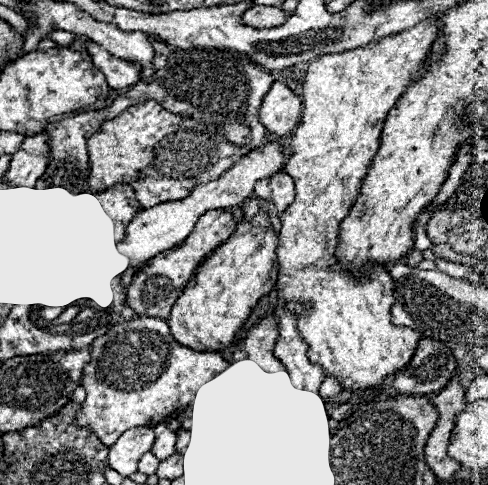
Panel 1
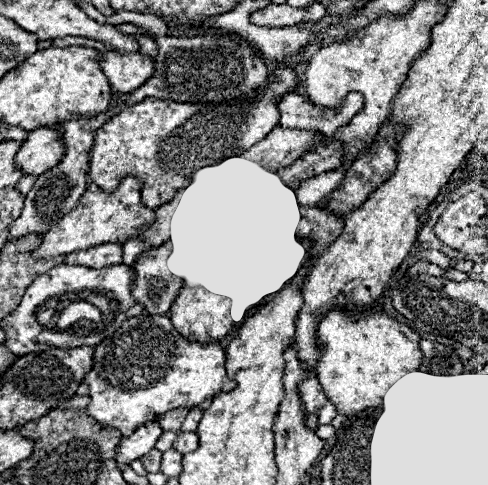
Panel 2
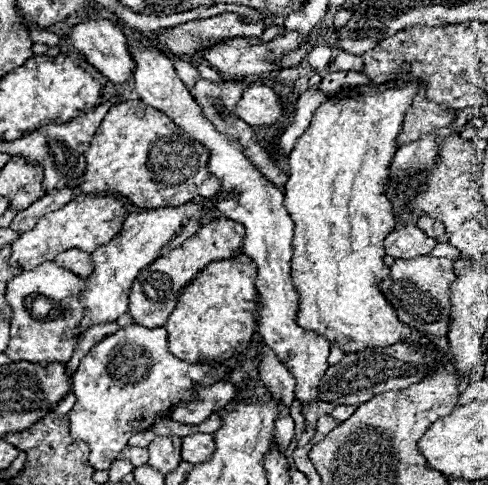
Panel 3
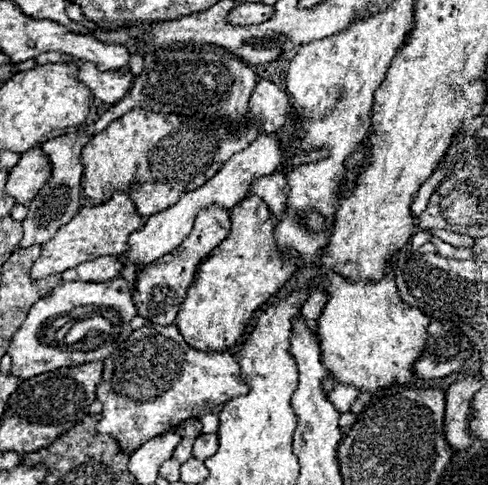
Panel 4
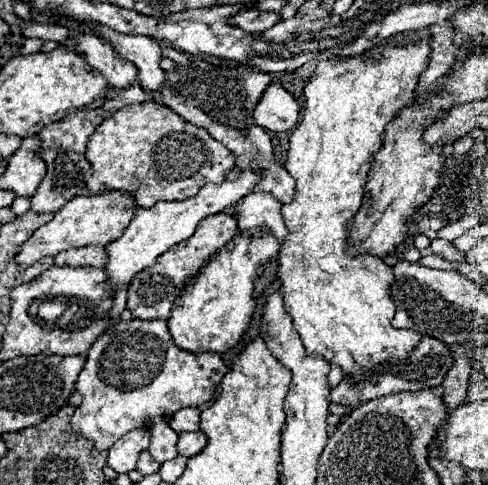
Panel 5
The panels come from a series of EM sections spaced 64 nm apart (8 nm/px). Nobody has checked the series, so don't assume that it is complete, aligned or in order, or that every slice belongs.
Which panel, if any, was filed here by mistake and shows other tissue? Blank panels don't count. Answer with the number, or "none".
none

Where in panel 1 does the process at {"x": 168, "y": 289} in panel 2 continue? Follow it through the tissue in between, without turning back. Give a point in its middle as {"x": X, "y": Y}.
{"x": 148, "y": 297}

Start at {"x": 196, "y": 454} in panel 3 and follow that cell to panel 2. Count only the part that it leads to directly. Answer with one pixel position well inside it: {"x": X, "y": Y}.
{"x": 187, "y": 442}

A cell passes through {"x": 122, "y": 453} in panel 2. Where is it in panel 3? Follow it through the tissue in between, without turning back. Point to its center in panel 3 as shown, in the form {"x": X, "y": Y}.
{"x": 120, "y": 469}

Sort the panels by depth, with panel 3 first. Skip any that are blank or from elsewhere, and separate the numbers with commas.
3, 5, 1, 4, 2

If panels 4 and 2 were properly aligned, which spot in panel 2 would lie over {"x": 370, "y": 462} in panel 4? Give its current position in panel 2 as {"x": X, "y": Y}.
{"x": 349, "y": 473}

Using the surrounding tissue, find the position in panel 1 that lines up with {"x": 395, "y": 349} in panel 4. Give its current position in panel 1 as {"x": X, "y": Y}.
{"x": 384, "y": 363}

